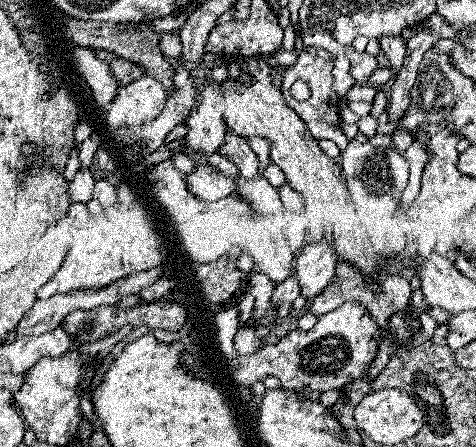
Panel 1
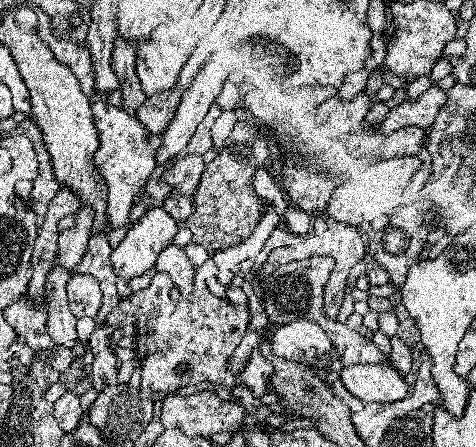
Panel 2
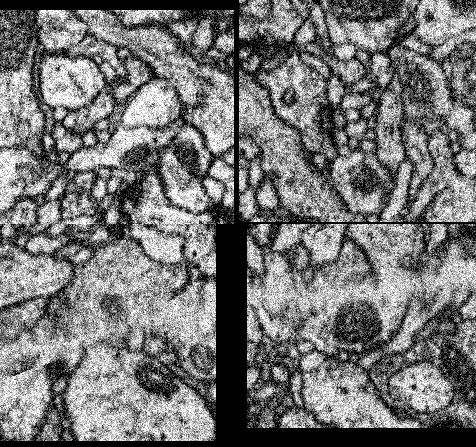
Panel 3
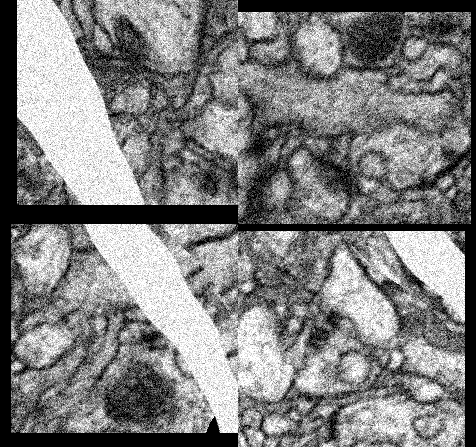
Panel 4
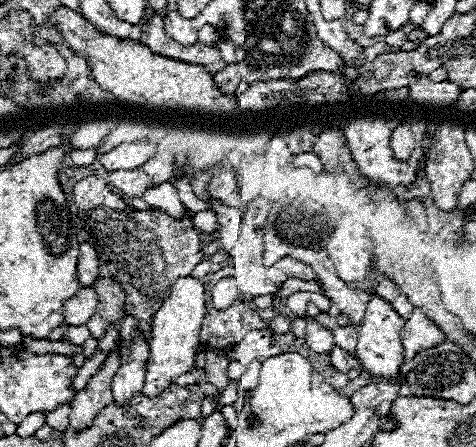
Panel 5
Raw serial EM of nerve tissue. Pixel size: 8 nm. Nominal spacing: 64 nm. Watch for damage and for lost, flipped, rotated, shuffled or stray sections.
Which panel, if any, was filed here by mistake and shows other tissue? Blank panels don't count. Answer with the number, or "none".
none

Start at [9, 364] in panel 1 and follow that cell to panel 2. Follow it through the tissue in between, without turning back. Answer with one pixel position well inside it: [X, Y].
[421, 112]

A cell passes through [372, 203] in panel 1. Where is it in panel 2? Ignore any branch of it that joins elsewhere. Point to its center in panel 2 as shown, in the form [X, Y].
[84, 297]

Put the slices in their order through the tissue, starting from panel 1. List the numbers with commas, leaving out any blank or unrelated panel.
1, 3, 4, 5, 2

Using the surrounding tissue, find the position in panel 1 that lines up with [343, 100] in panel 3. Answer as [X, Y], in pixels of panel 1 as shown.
[356, 92]

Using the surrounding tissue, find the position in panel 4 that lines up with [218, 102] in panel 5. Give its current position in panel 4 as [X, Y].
[108, 292]

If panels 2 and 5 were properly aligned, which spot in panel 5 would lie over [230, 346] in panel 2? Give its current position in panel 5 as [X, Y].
[375, 191]

